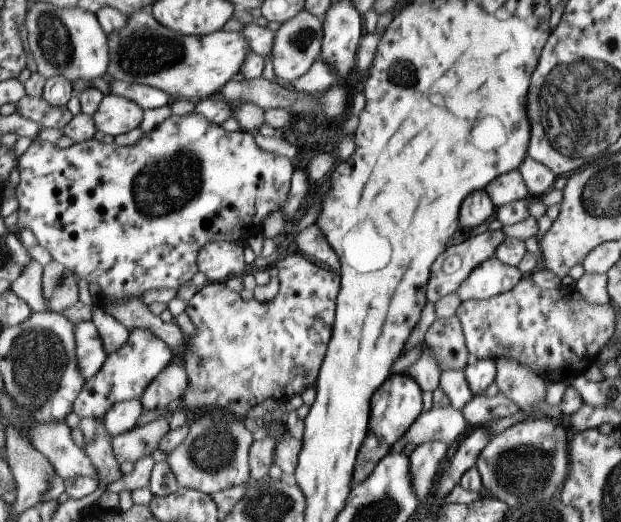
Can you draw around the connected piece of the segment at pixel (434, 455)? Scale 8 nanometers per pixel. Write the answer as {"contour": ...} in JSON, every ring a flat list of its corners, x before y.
{"contour":[[428,440,425,444,416,447,408,456,411,464,411,484,419,502,425,500,429,494,437,476,439,464,449,450,451,450,450,446,445,442]]}

